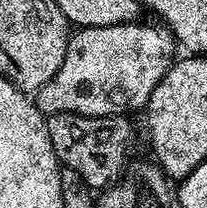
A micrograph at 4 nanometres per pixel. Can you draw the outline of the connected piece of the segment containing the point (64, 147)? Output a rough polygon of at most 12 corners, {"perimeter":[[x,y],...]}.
{"perimeter":[[128,115],[48,117],[58,161],[104,190],[130,163]]}

